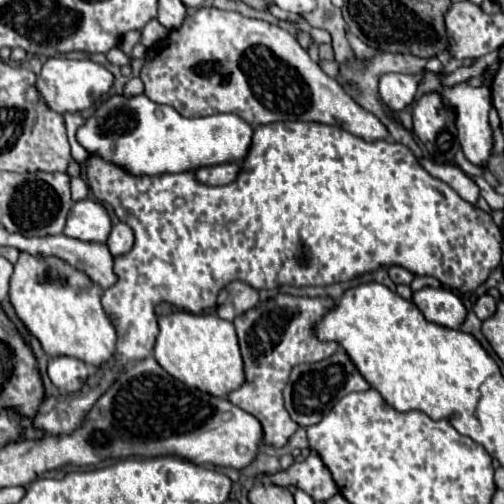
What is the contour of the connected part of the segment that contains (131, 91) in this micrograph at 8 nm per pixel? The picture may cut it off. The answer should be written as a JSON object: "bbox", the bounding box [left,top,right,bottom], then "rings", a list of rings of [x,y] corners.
{"bbox":[124,78,144,98],"rings":[[[130,78],[128,84],[124,86],[124,96],[132,98],[132,96],[140,96],[144,92],[144,84],[140,78]]]}

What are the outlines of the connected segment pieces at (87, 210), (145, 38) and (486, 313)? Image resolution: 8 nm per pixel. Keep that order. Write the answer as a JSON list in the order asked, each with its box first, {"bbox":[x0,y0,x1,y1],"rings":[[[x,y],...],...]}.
[{"bbox":[64,198,112,242],"rings":[[[86,198],[74,202],[66,220],[64,234],[84,242],[106,242],[110,230],[112,230],[112,220],[108,210],[100,202]]]},{"bbox":[142,20,168,48],"rings":[[[150,20],[148,26],[142,30],[142,44],[146,48],[150,48],[152,44],[156,44],[158,40],[162,40],[168,34],[168,30],[158,22],[158,20]]]},{"bbox":[474,294,496,320],"rings":[[[488,294],[480,296],[478,302],[474,304],[474,312],[478,314],[480,320],[488,320],[490,316],[496,314],[496,300],[492,296],[488,296]]]}]

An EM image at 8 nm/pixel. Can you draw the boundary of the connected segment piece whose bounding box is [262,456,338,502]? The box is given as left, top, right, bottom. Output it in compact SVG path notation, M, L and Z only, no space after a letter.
M308 456L304 462L292 464L288 470L282 470L274 476L264 476L264 484L278 484L278 486L298 486L308 492L316 502L326 502L328 496L336 496L338 488L322 464L318 456Z

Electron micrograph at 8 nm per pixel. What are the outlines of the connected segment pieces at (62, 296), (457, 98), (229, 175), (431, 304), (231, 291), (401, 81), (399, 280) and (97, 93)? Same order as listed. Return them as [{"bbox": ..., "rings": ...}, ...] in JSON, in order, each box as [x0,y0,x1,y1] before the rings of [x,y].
[{"bbox":[10,254,114,366],"rings":[[[20,254],[10,278],[10,302],[16,316],[28,332],[40,340],[48,356],[72,356],[88,366],[100,366],[114,354],[114,326],[106,318],[100,304],[102,288],[74,266],[66,266],[60,258],[30,258]]]},{"bbox":[442,84,494,168],"rings":[[[456,84],[452,88],[442,88],[442,98],[446,98],[446,104],[454,106],[456,110],[456,126],[458,126],[458,140],[464,150],[464,156],[480,168],[488,168],[488,158],[492,156],[494,136],[488,120],[488,112],[492,108],[492,98],[488,88],[474,88],[470,84]]]},{"bbox":[196,164,240,186],"rings":[[[218,164],[218,166],[208,166],[208,168],[196,170],[196,178],[202,184],[210,184],[210,186],[230,184],[238,178],[238,174],[240,174],[240,164]]]},{"bbox":[412,288,468,328],"rings":[[[422,288],[414,292],[412,302],[430,322],[446,328],[460,328],[468,314],[462,300],[446,288]]]},{"bbox":[218,282,260,322],"rings":[[[230,282],[222,292],[220,292],[220,300],[218,300],[218,316],[232,322],[238,314],[258,306],[260,296],[258,290],[254,290],[250,284],[246,282]]]},{"bbox":[380,74,418,112],"rings":[[[384,74],[380,78],[380,98],[382,102],[400,112],[404,106],[412,104],[416,88],[418,88],[418,74]]]},{"bbox":[388,266,414,284],"rings":[[[390,266],[390,268],[388,268],[388,274],[390,274],[390,278],[392,278],[396,284],[412,284],[412,280],[414,280],[414,274],[408,272],[408,270],[402,268],[402,266]]]},{"bbox":[38,58,114,114],"rings":[[[48,58],[38,76],[38,90],[46,100],[48,108],[58,114],[88,110],[100,96],[104,96],[114,84],[114,76],[104,66],[92,60],[72,60],[72,58]]]}]

